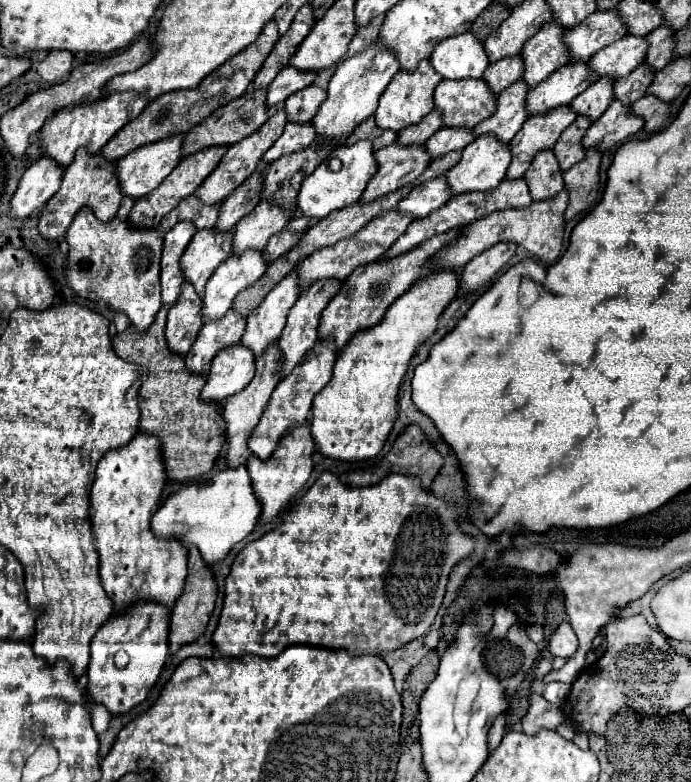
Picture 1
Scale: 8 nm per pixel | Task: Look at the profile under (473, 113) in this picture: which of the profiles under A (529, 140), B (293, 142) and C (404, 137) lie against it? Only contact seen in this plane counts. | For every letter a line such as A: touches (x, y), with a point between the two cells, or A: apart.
A: apart
B: apart
C: touches (440, 115)

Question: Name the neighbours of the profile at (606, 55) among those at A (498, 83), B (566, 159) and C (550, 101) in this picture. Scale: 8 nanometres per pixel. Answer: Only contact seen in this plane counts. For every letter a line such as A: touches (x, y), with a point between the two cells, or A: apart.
A: apart
B: apart
C: touches (589, 72)

